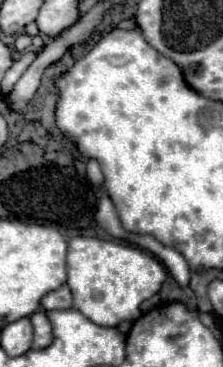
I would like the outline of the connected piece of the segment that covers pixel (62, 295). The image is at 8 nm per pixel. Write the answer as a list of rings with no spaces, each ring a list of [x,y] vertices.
[[[63,284],[57,290],[51,290],[49,294],[45,294],[45,298],[41,298],[41,306],[45,310],[65,310],[71,308],[71,292],[67,288],[67,284]]]

